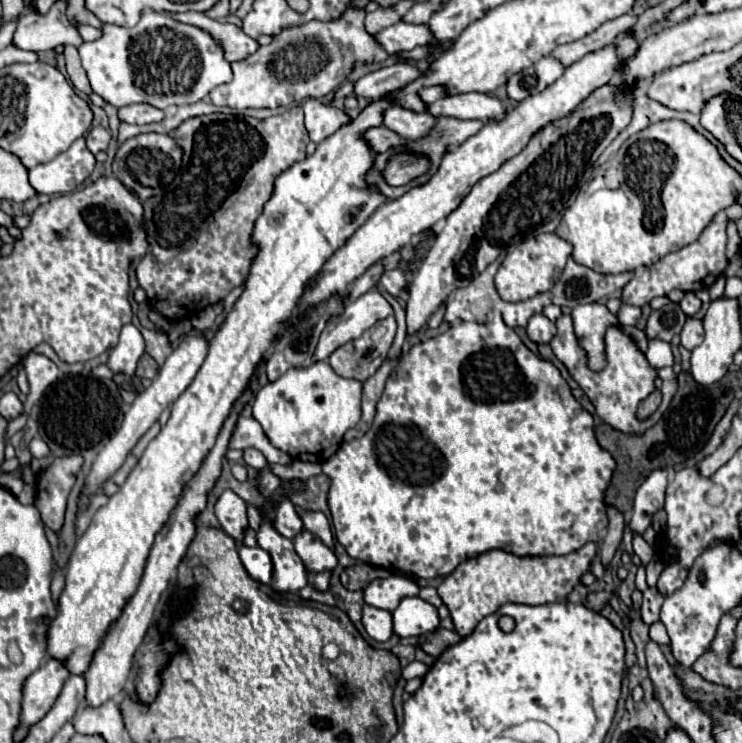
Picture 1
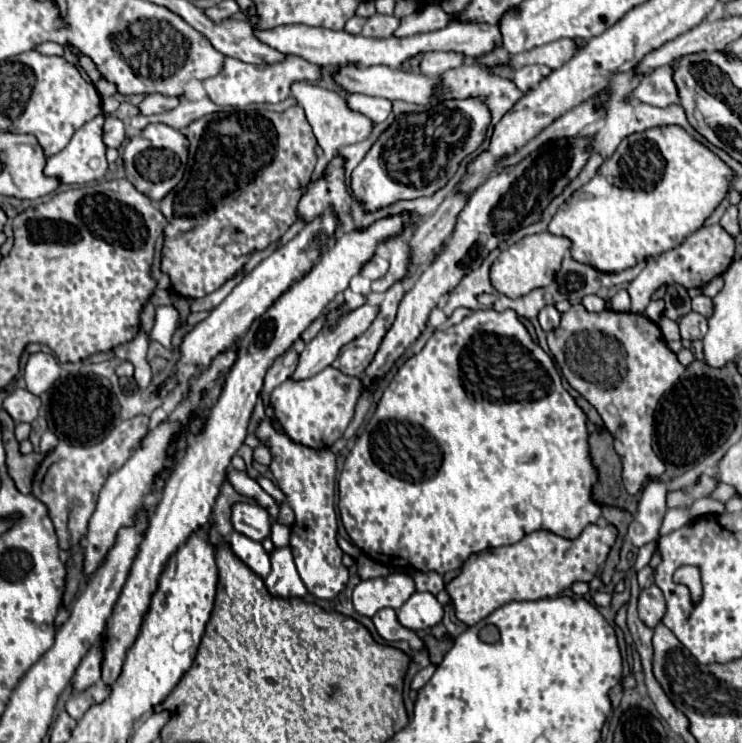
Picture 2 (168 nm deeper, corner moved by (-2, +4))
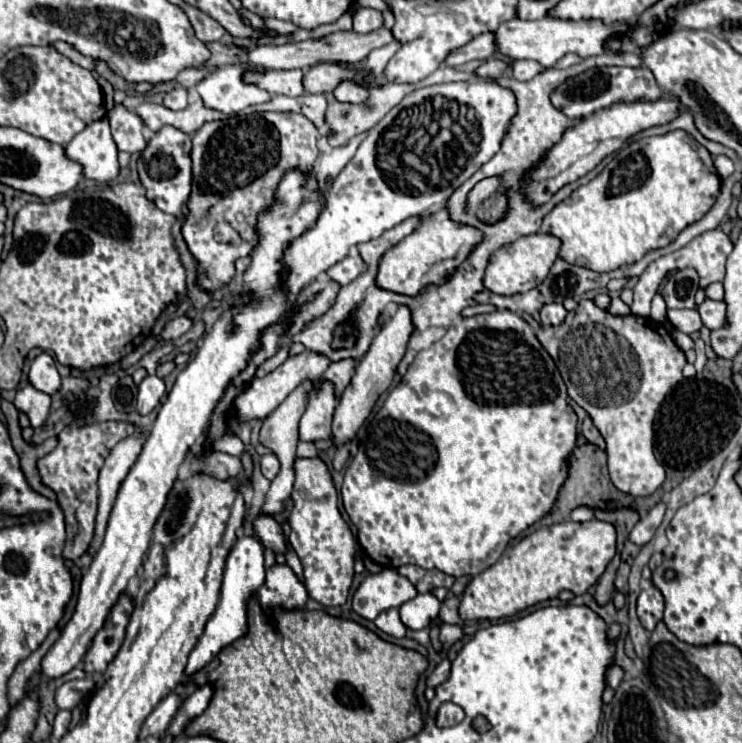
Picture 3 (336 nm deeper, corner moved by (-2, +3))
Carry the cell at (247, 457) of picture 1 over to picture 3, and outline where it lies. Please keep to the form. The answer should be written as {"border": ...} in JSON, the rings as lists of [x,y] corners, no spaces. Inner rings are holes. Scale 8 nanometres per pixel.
{"border":[[[265,454],[261,456],[261,472],[265,478],[273,480],[279,474],[279,460],[275,454]]]}

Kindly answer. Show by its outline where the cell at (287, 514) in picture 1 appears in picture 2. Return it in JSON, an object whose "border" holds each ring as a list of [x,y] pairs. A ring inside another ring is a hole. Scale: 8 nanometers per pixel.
{"border":[[[229,465],[229,467],[227,467],[227,479],[229,479],[229,483],[233,485],[233,489],[235,489],[237,493],[241,493],[241,495],[245,495],[245,497],[251,497],[257,505],[265,507],[273,519],[277,517],[277,513],[279,513],[277,503],[273,501],[273,497],[269,497],[269,495],[261,489],[261,485],[259,485],[253,477],[249,477],[245,471],[237,471],[233,465]]]}

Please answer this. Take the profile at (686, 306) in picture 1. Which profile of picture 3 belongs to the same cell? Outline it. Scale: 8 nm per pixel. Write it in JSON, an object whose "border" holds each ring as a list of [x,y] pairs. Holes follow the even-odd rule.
{"border":[[[705,300],[703,304],[697,306],[703,324],[709,330],[717,330],[721,326],[725,326],[725,302],[715,302],[715,300]]]}

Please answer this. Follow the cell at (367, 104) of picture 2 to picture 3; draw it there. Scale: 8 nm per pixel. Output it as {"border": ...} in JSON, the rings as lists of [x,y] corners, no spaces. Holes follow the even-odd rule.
{"border":[[[343,82],[335,88],[333,96],[339,102],[347,102],[347,104],[367,104],[369,102],[369,92],[363,86],[357,86],[353,82]]]}

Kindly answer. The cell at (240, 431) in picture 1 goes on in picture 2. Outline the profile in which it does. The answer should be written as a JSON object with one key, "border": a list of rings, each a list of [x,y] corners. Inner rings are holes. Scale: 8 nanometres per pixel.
{"border":[[[265,419],[257,427],[259,439],[267,439],[267,447],[273,453],[275,479],[285,493],[287,505],[295,513],[295,525],[291,527],[289,547],[293,551],[297,571],[307,591],[317,599],[333,599],[341,593],[349,581],[349,571],[343,565],[343,551],[337,545],[337,515],[335,515],[335,455],[329,449],[311,449],[291,441],[287,435],[279,435]]]}

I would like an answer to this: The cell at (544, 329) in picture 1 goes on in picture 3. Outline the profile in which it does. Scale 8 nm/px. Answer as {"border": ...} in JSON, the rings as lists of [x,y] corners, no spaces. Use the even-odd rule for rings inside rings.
{"border":[[[551,303],[544,305],[540,310],[541,323],[545,326],[559,325],[567,315],[562,303]]]}

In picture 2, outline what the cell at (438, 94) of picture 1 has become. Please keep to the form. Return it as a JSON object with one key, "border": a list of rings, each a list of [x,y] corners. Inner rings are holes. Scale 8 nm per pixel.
{"border":[[[345,65],[335,73],[335,83],[345,89],[347,93],[363,93],[371,97],[383,97],[383,99],[399,99],[407,103],[417,103],[417,105],[427,105],[433,97],[431,83],[435,83],[433,77],[425,77],[423,73],[409,73],[409,71],[399,71],[383,65],[373,65],[373,67],[359,67],[359,65]]]}

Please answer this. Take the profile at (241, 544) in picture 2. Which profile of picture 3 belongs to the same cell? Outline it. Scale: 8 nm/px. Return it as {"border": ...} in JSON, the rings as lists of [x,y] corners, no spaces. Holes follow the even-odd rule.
{"border":[[[239,536],[227,556],[225,564],[225,576],[223,576],[223,586],[221,586],[221,602],[211,616],[211,620],[205,626],[203,636],[199,638],[195,650],[189,654],[189,664],[187,664],[187,674],[197,672],[203,668],[209,660],[213,660],[219,650],[239,636],[247,632],[247,600],[259,590],[259,586],[265,582],[265,566],[263,566],[263,546],[259,544],[257,538],[253,536]]]}

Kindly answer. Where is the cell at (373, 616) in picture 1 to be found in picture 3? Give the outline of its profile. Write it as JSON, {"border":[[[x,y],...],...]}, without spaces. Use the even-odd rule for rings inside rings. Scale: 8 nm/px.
{"border":[[[391,608],[391,610],[381,612],[381,614],[375,618],[375,626],[377,626],[381,632],[393,636],[393,638],[403,638],[405,632],[407,632],[407,628],[403,626],[403,622],[401,622],[401,618],[399,618],[399,610],[397,610],[397,608]]]}

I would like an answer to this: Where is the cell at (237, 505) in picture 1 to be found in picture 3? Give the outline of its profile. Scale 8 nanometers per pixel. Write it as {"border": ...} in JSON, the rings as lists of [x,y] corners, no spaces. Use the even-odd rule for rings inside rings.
{"border":[[[259,512],[259,516],[253,520],[253,530],[265,548],[271,548],[273,552],[281,554],[285,552],[283,532],[273,516],[263,516],[263,512]]]}

